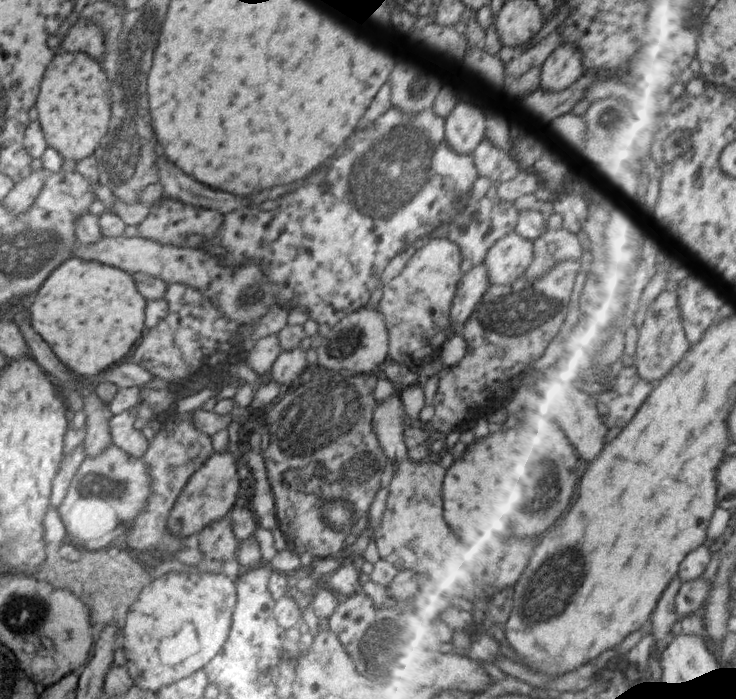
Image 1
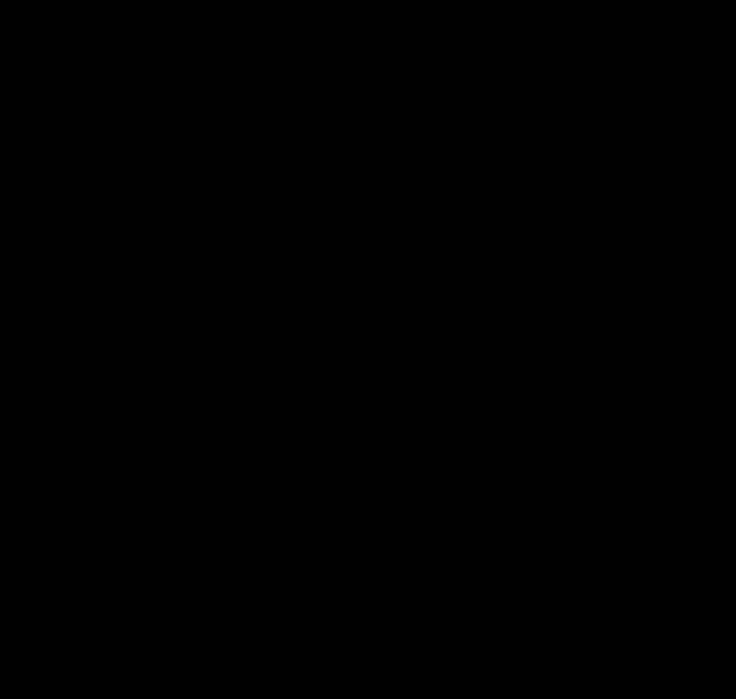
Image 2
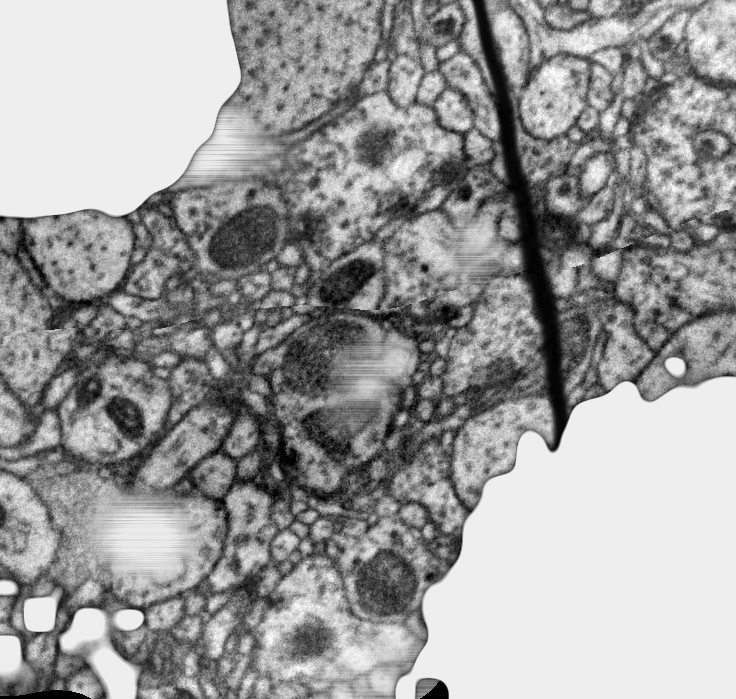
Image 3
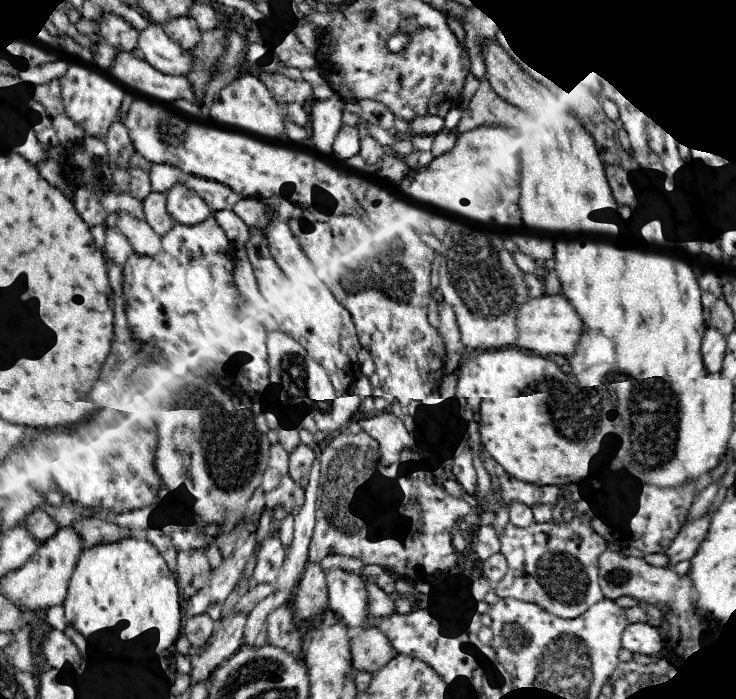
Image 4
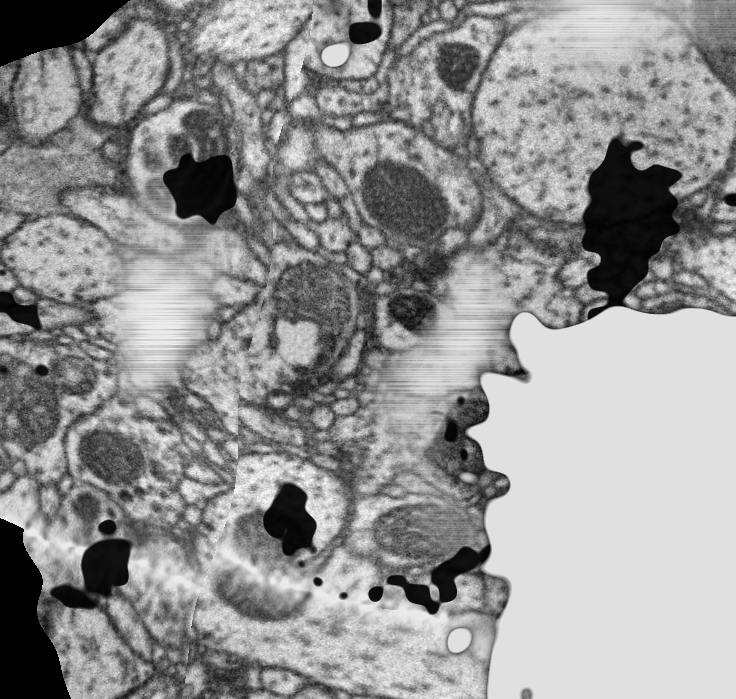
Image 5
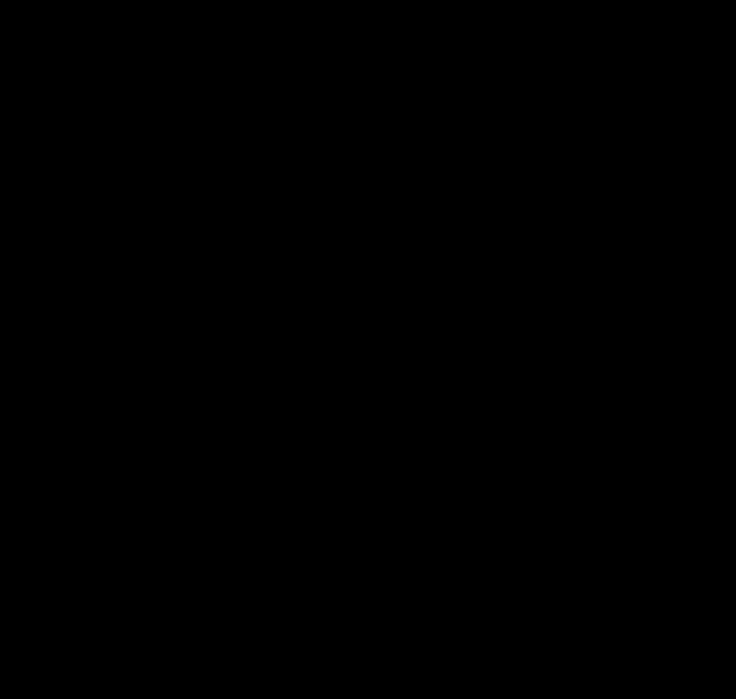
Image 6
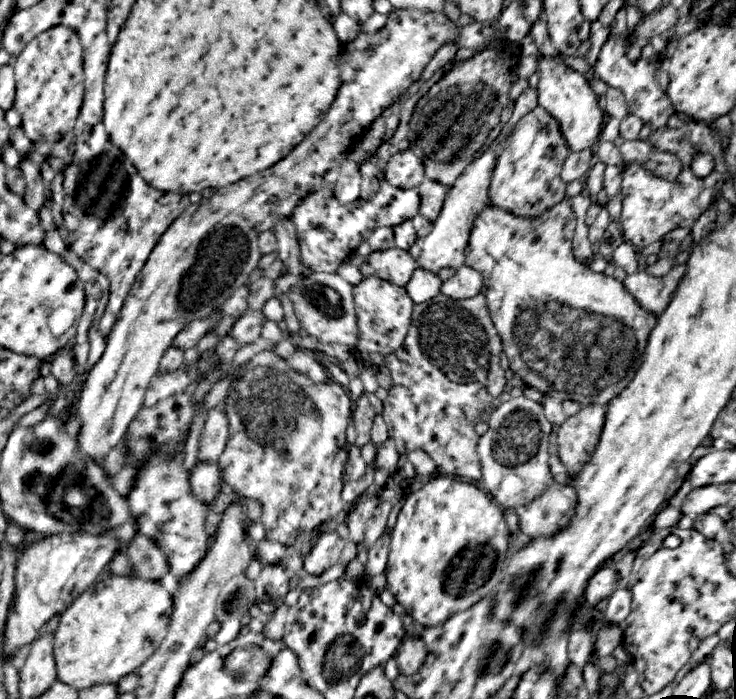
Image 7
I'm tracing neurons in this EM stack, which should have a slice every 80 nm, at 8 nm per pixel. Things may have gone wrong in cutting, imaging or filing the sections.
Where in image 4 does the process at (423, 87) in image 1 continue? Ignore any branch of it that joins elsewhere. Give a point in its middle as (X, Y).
(145, 241)

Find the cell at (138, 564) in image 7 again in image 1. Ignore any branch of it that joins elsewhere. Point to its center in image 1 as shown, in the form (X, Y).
(215, 542)

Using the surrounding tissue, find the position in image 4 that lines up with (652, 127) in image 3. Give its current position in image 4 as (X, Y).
(349, 73)

